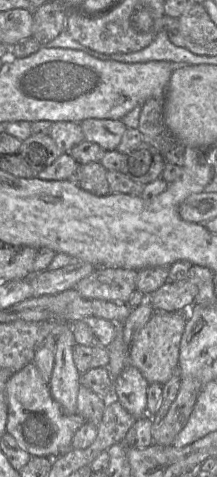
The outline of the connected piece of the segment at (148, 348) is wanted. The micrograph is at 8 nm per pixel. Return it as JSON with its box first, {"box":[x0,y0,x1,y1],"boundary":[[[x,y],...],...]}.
{"box":[129,311,186,385],"boundary":[[[155,311],[148,323],[133,339],[129,350],[129,364],[136,367],[149,384],[164,385],[179,364],[180,342],[186,324],[186,312]]]}

